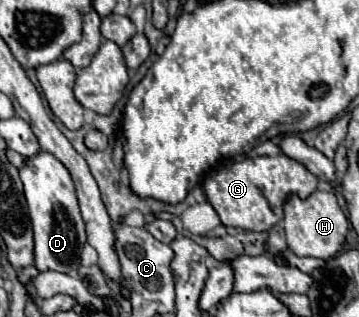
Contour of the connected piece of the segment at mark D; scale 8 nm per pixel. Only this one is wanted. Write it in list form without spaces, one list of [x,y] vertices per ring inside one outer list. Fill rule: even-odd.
[[[44,150],[32,158],[26,158],[26,164],[18,172],[24,184],[28,216],[34,228],[34,266],[40,272],[56,270],[64,274],[76,274],[80,266],[80,250],[86,244],[86,232],[70,172],[66,172],[60,160]]]

